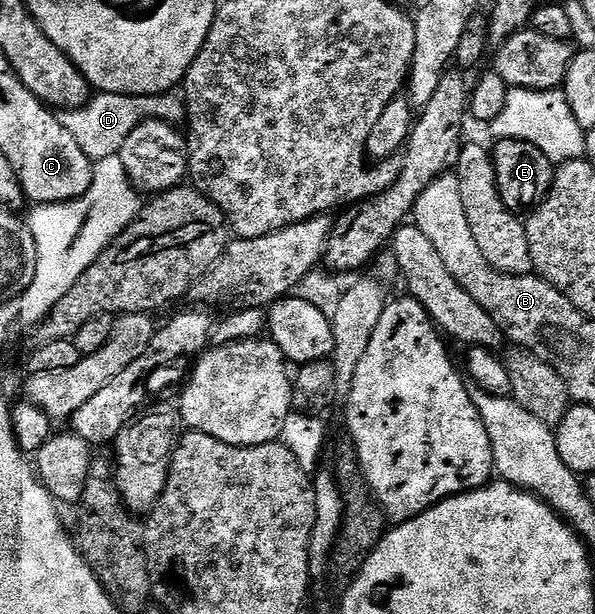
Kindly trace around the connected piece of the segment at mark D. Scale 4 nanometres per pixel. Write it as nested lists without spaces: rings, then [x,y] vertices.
[[[178,91],[158,96],[122,96],[116,92],[104,92],[92,97],[84,108],[74,109],[69,120],[75,130],[75,137],[81,142],[92,160],[98,162],[110,156],[120,155],[128,147],[131,135],[147,120],[179,122],[189,112],[188,105],[178,96]]]

